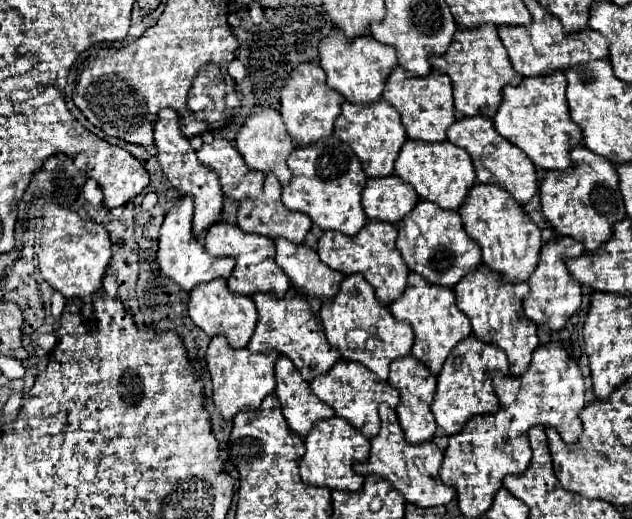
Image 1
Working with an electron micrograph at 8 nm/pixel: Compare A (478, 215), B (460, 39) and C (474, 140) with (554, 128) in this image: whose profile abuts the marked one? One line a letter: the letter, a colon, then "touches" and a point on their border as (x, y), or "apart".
A: apart
B: touches (501, 93)
C: touches (512, 143)

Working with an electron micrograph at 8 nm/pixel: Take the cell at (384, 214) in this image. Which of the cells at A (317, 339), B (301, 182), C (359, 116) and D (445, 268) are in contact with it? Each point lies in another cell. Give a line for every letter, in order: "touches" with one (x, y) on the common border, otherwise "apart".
A: apart
B: touches (361, 200)
C: touches (381, 176)
D: touches (408, 213)

